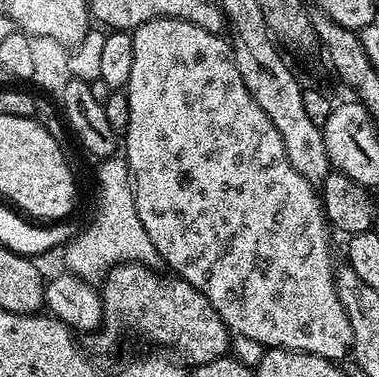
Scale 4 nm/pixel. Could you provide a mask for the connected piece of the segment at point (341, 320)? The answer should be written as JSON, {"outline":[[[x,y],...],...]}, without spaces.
{"outline":[[[157,18],[138,27],[133,35],[132,76],[124,87],[130,113],[128,128],[124,131],[124,157],[130,166],[130,180],[134,184],[136,212],[140,212],[144,232],[148,232],[148,240],[152,240],[159,259],[163,263],[167,262],[171,266],[167,267],[177,277],[183,278],[192,284],[192,288],[201,292],[208,304],[216,308],[220,320],[224,320],[224,324],[234,334],[252,336],[252,340],[260,340],[260,344],[267,348],[298,350],[301,354],[315,354],[331,360],[342,360],[345,354],[347,357],[351,353],[352,324],[348,324],[344,304],[340,304],[340,296],[336,296],[336,261],[334,262],[334,254],[330,251],[332,230],[322,212],[321,197],[316,191],[315,183],[304,180],[304,176],[300,176],[300,172],[288,164],[284,140],[280,140],[276,124],[264,116],[264,108],[252,100],[248,88],[244,88],[244,80],[240,80],[229,41],[179,18]]]}

